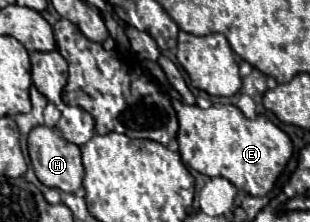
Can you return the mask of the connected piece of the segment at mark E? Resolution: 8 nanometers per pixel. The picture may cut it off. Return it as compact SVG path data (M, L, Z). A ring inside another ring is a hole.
M174 101L174 109L180 121L176 139L180 145L180 157L186 165L206 173L208 177L220 175L254 197L264 197L274 189L278 177L294 153L294 147L290 137L270 119L264 115L246 119L234 105L200 109L198 105Z

